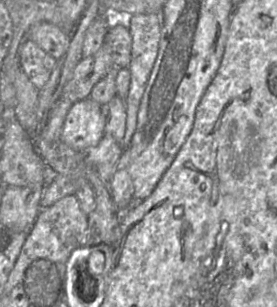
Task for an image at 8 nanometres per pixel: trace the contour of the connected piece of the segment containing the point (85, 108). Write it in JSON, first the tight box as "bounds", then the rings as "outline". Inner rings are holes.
{"bounds":[61,97,105,152],"outline":[[[91,97],[73,103],[65,119],[61,141],[81,152],[96,146],[105,134],[101,106]]]}

